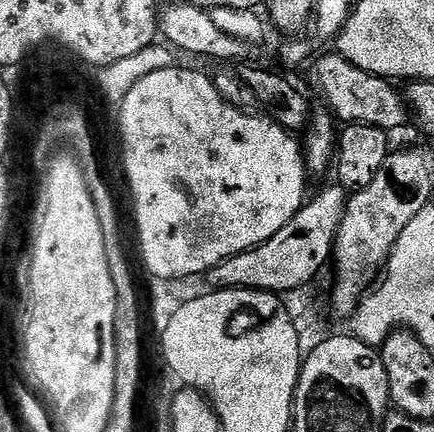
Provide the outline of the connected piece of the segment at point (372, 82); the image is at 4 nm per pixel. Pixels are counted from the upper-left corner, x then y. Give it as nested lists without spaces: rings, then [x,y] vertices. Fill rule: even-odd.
[[[320,55],[310,65],[310,68],[312,67],[311,80],[315,83],[316,90],[327,99],[328,106],[326,105],[326,107],[333,113],[336,121],[342,122],[344,125],[373,126],[388,134],[394,133],[394,128],[406,126],[407,116],[409,120],[409,105],[404,93],[400,89],[398,92],[395,89],[398,87],[388,77],[374,76],[372,72],[361,70],[357,66],[353,66],[353,62],[349,62],[344,56],[325,55]]]

